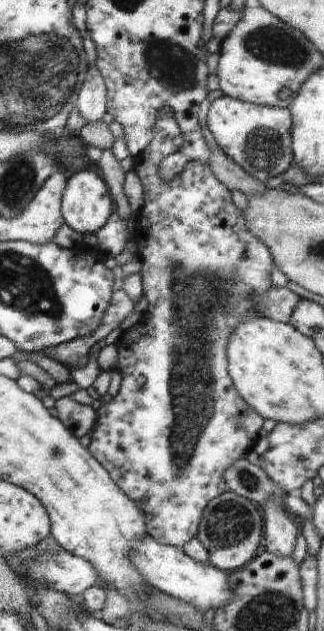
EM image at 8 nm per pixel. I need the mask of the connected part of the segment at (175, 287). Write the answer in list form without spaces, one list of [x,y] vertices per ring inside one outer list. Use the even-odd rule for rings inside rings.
[[[161,108],[153,130],[153,140],[151,140],[149,146],[141,154],[129,161],[130,166],[135,170],[135,174],[139,176],[139,180],[142,182],[143,190],[145,190],[146,201],[143,202],[141,210],[138,210],[136,213],[137,226],[133,233],[133,240],[137,244],[136,252],[141,262],[139,274],[141,274],[142,278],[143,295],[147,298],[148,304],[147,308],[139,313],[135,321],[131,321],[124,327],[123,335],[116,343],[117,362],[119,363],[119,369],[117,370],[121,376],[121,385],[119,392],[117,392],[115,397],[112,397],[111,402],[101,404],[96,410],[96,424],[89,432],[92,441],[88,449],[91,452],[91,456],[107,470],[111,480],[137,504],[137,508],[143,514],[145,526],[147,526],[147,535],[151,535],[153,540],[157,540],[159,544],[181,549],[183,544],[187,544],[193,536],[196,536],[199,522],[207,503],[227,491],[226,482],[223,480],[225,470],[233,462],[241,460],[247,452],[253,450],[259,438],[259,429],[262,428],[263,422],[265,422],[265,419],[259,416],[237,392],[232,378],[229,376],[225,348],[227,348],[227,342],[229,342],[231,332],[233,332],[235,326],[239,326],[239,324],[243,324],[243,322],[247,322],[251,318],[263,318],[263,314],[257,308],[257,300],[259,300],[259,296],[263,296],[273,286],[271,272],[275,265],[270,250],[260,239],[253,236],[253,233],[247,228],[247,222],[243,218],[242,211],[231,200],[231,190],[225,184],[221,184],[220,180],[217,180],[209,165],[191,160],[189,164],[185,165],[183,172],[179,176],[175,176],[173,180],[165,182],[159,176],[159,162],[163,162],[169,154],[181,150],[184,141],[184,135],[171,110]],[[213,305],[219,308],[229,308],[231,306],[235,308],[233,310],[225,310],[225,312],[215,312],[215,310],[211,309]]]

